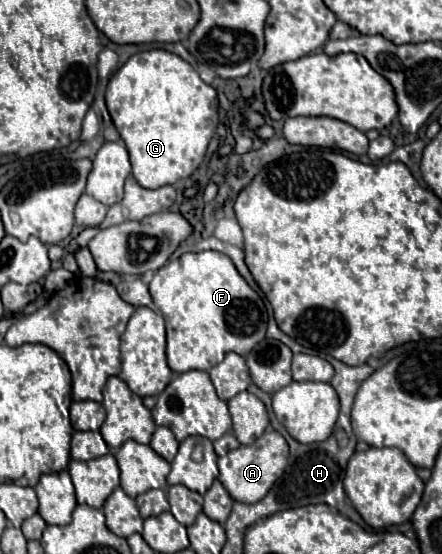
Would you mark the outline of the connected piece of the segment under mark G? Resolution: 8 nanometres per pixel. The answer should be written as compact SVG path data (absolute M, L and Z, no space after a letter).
M164 49L134 53L120 67L108 81L106 107L130 153L132 175L146 189L158 189L162 185L174 185L180 179L188 179L200 167L220 117L216 89L206 85L190 63Z

